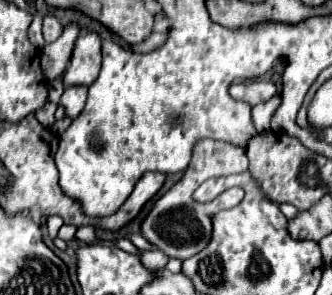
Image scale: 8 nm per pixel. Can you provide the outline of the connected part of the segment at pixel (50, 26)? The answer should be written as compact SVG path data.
M44 16L42 34L44 34L44 40L46 40L48 44L54 42L54 40L62 34L62 26L60 26L60 22L58 22L54 16Z

